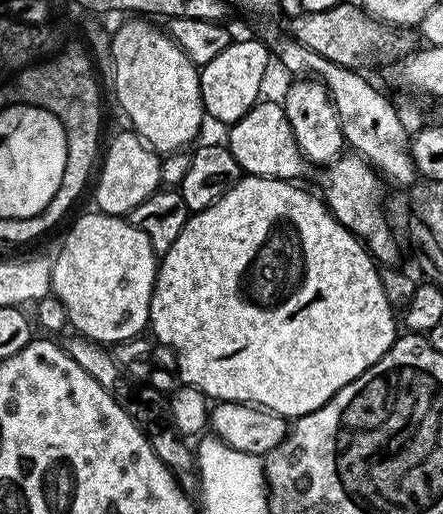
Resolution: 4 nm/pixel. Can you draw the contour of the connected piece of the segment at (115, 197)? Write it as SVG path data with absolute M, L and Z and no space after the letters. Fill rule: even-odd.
M126 128L123 134L118 134L110 142L110 147L105 147L104 157L100 162L100 169L96 174L96 181L93 183L94 202L99 211L103 214L116 214L119 216L129 215L132 208L144 204L162 186L162 158L159 151L151 148L143 142L142 137L133 129Z

